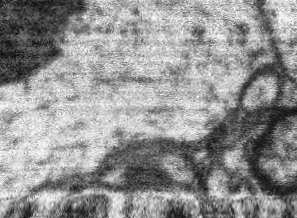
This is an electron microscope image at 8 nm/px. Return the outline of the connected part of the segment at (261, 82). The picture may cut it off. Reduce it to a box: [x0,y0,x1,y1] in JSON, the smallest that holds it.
[240,68,280,116]

